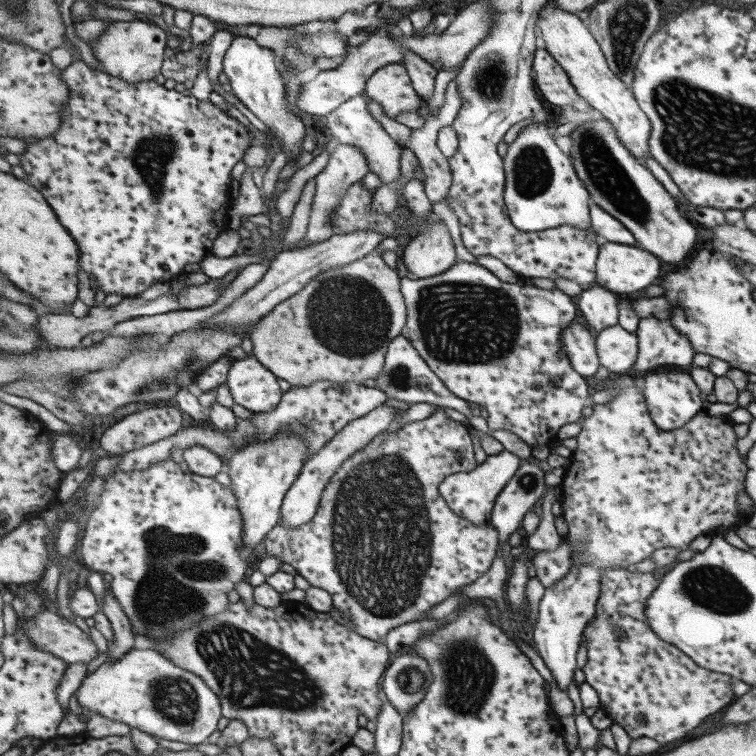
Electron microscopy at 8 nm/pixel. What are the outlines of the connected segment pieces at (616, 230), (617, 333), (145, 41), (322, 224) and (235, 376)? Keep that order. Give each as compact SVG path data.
M593 203L589 207L589 216L592 217L592 231L603 237L605 242L637 246L636 239L632 233L616 217L605 212L603 208L599 208L597 204Z
M619 324L607 326L595 334L595 352L599 364L611 374L628 373L637 358L637 336Z
M139 16L132 21L111 22L109 28L89 47L99 60L101 70L121 77L129 83L141 83L153 81L155 76L162 74L169 34L171 33L165 27L151 24L151 21L145 22L145 19Z
M339 144L337 146L335 152L331 154L331 158L325 169L323 169L323 172L319 176L316 176L316 194L306 234L309 245L325 242L325 240L329 240L329 238L336 234L335 228L333 228L333 216L335 216L333 212L339 210L339 206L343 202L342 197L348 194L351 186L354 186L355 182L360 182L370 172L371 168L369 168L367 156L363 154L361 148L351 146L351 144Z
M254 354L235 360L225 382L238 405L253 413L271 412L282 402L286 386L279 386L279 377L271 372Z

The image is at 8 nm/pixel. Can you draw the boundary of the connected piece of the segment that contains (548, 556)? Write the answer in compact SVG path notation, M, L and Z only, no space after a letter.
M568 535L555 550L534 552L532 566L546 589L563 580L573 568L573 547L569 543Z

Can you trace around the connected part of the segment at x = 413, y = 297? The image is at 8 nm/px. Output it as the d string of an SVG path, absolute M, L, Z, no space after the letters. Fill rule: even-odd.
M457 262L447 272L443 274L431 276L429 278L402 278L402 292L404 293L405 302L408 308L408 323L402 332L402 335L417 348L417 352L421 354L421 358L433 368L435 374L445 382L445 387L459 398L468 401L472 405L480 405L488 411L488 427L493 431L509 431L521 438L530 448L537 445L545 445L550 447L555 440L559 430L565 424L573 424L579 421L579 414L585 406L585 400L589 396L587 382L579 376L579 373L573 368L573 363L569 353L564 350L561 343L561 334L563 330L567 330L575 318L575 304L573 298L567 296L563 290L554 288L553 290L545 290L535 285L525 285L521 281L517 283L502 282L485 266L473 262Z

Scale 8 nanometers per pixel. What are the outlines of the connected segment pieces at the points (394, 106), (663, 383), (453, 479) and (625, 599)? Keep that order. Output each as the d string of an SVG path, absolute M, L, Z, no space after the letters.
M395 62L380 68L366 86L367 100L378 102L383 112L395 120L401 112L418 112L421 105L419 96L407 66Z
M653 370L643 376L643 397L651 423L660 432L672 432L688 425L696 412L702 409L701 398L697 384L691 380L686 370Z
M501 452L487 456L479 468L469 473L457 473L448 476L441 484L441 495L445 497L449 507L459 515L471 520L475 526L491 526L491 515L501 491L515 476L522 466L523 460L513 452Z
M609 567L603 570L600 580L600 598L597 599L596 614L585 627L581 638L587 642L587 661L583 666L584 681L597 692L598 702L605 706L604 712L612 722L621 726L630 739L647 737L661 745L683 738L695 730L709 714L715 714L735 699L731 689L731 677L725 673L700 668L675 645L665 642L653 632L645 619L645 602L657 588L657 580L651 573L639 573L632 567Z

